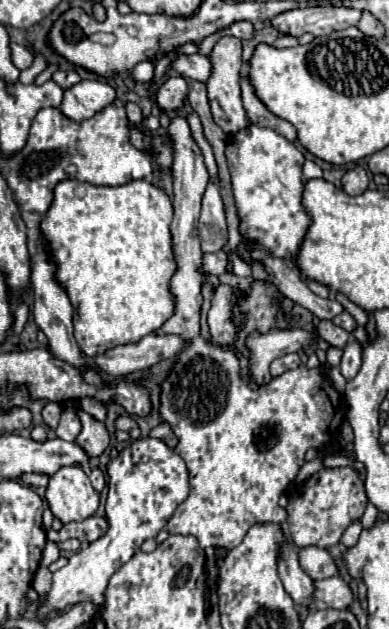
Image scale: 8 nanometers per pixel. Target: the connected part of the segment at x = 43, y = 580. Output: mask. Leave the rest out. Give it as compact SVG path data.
M38 567L36 575L34 575L34 589L38 591L38 595L44 595L48 589L50 589L50 579L52 579L52 573L48 571L48 567Z

